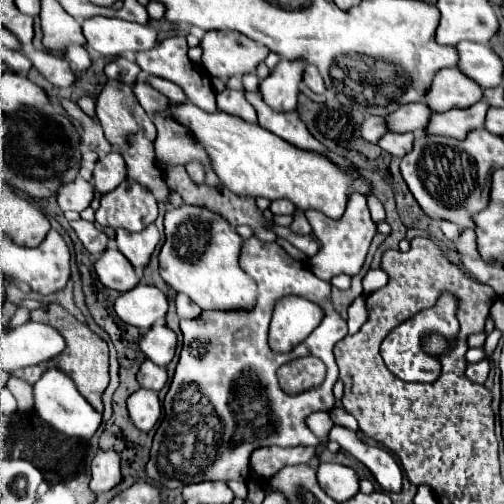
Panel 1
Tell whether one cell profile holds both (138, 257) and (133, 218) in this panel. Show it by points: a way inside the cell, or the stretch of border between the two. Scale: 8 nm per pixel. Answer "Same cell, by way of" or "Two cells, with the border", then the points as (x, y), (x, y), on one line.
Two cells, with the border (116, 230), (122, 229), (130, 231), (131, 233), (140, 233), (141, 231), (144, 231), (147, 227), (150, 227), (152, 224), (155, 224)

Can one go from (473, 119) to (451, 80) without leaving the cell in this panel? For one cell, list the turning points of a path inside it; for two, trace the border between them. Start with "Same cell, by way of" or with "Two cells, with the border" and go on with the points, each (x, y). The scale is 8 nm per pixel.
Two cells, with the border (432, 113), (444, 113), (449, 111), (449, 109), (456, 108), (468, 109), (475, 103), (484, 100)

